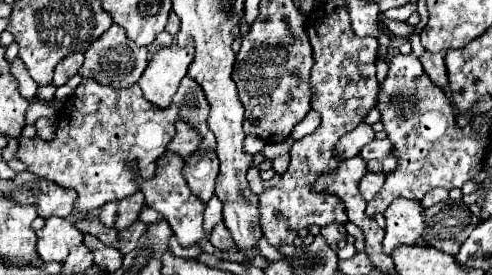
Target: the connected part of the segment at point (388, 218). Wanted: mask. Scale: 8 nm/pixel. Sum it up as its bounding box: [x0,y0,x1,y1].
[383,198,423,254]

